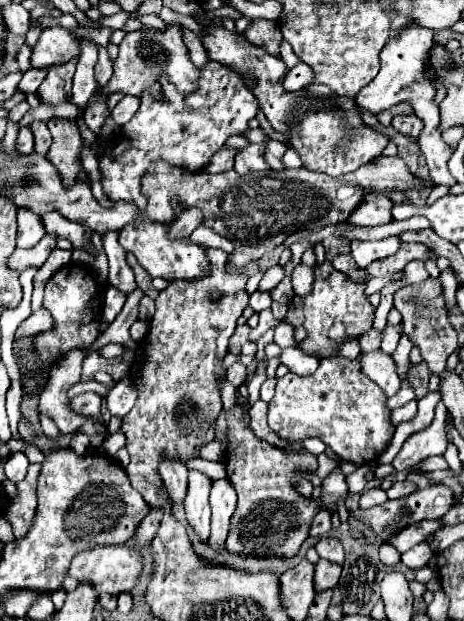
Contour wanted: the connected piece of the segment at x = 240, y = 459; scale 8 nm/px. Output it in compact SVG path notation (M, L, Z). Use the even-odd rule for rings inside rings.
M238 402L232 410L222 410L216 418L216 438L228 438L228 450L226 450L226 472L228 480L238 492L238 504L230 520L230 534L226 540L228 550L238 554L254 554L254 556L294 556L302 542L308 538L312 520L318 514L318 506L296 492L294 480L308 478L316 474L316 456L308 450L300 452L286 452L282 448L276 448L264 440L260 440L254 430L250 428L250 414L246 410L244 402Z

